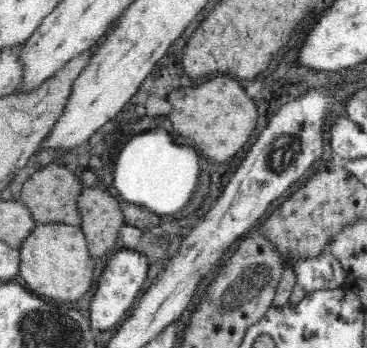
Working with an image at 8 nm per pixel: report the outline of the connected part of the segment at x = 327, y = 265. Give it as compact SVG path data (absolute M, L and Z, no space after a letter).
M329 253L314 257L313 260L295 261L291 266L297 280L289 297L293 302L299 302L314 290L343 289L346 281L343 265Z

